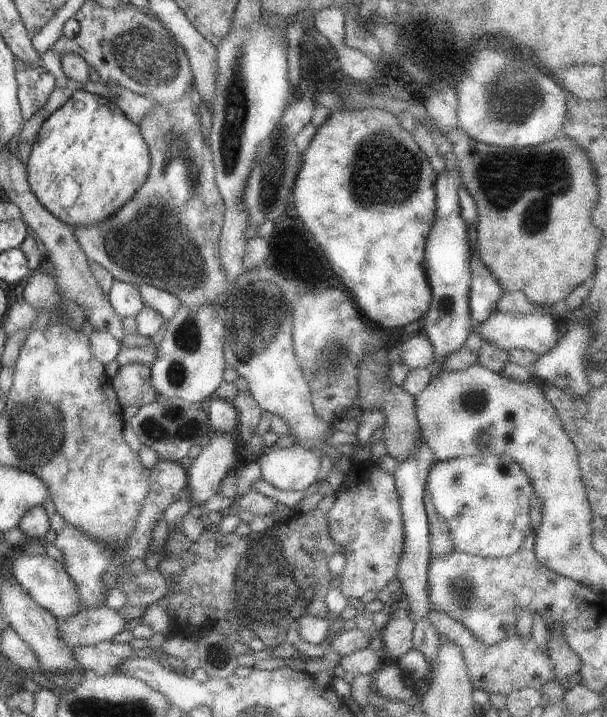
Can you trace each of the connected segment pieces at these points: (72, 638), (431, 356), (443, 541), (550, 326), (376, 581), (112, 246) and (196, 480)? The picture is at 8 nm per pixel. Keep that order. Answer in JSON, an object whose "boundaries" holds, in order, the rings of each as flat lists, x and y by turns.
{"boundaries":[[[100,604,99,607,84,609,69,617,57,620,59,636,71,648,79,645,96,645,113,640,124,631,129,621,120,612]],[[424,334,412,336,402,344,389,350,389,361,403,363,409,370,430,368,435,360,435,351,430,340]],[[425,491,425,512,427,513,427,524,429,527,429,550,432,558,440,559,455,552,451,532,446,520,436,512,431,502,429,493]],[[541,309,532,315,502,313,496,310,484,323,476,325,476,328,480,332,482,340,486,340,504,351,510,352,513,349,519,349,543,355,557,346,560,341,560,328,556,321]],[[377,460,354,464,346,475,346,484,338,488,328,507,329,536,343,548,347,561,339,590,346,600,368,599,397,580,405,550,401,499,394,476,382,470]],[[188,95,178,101,153,105,139,122,151,155,151,168,144,185,124,207,102,223,73,226,73,234,87,259,108,268,115,281,167,290,174,293,182,305,192,309,206,304,219,305,220,302,226,305,227,296,233,289,219,264,219,237,225,205,215,182,213,151,204,139,200,120]],[[212,431,203,443,202,452,187,470,187,488,196,505,203,505,219,493,222,480,233,470,238,460,238,432]]]}

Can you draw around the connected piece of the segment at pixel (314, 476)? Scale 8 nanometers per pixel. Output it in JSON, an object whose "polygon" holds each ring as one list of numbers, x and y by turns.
{"polygon":[[299,445,290,448,265,448,264,454,257,458,262,469,262,479,283,491,306,491,314,485,326,470,327,461,320,453]]}

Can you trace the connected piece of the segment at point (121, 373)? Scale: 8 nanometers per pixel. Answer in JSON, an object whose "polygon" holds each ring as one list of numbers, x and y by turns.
{"polygon":[[129,363,119,368,111,384,120,407,142,406,158,400,151,384,151,368,139,363]]}

